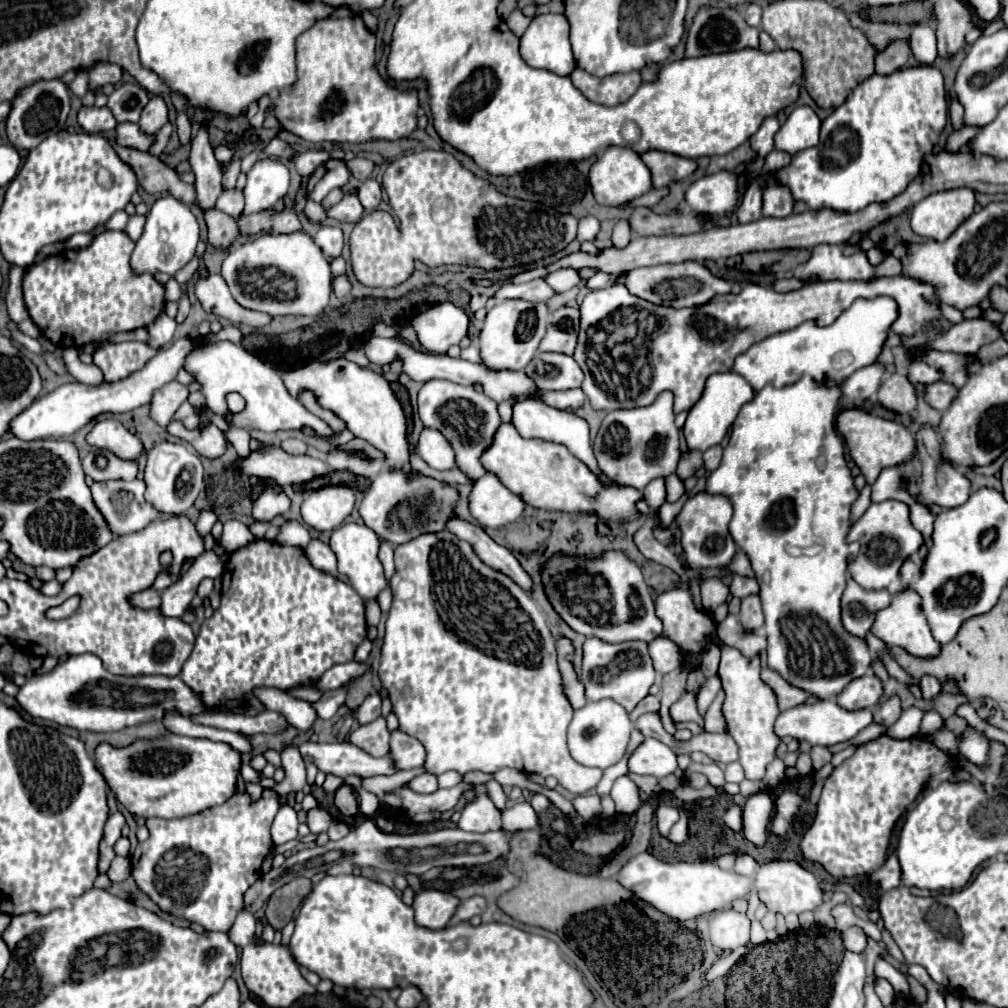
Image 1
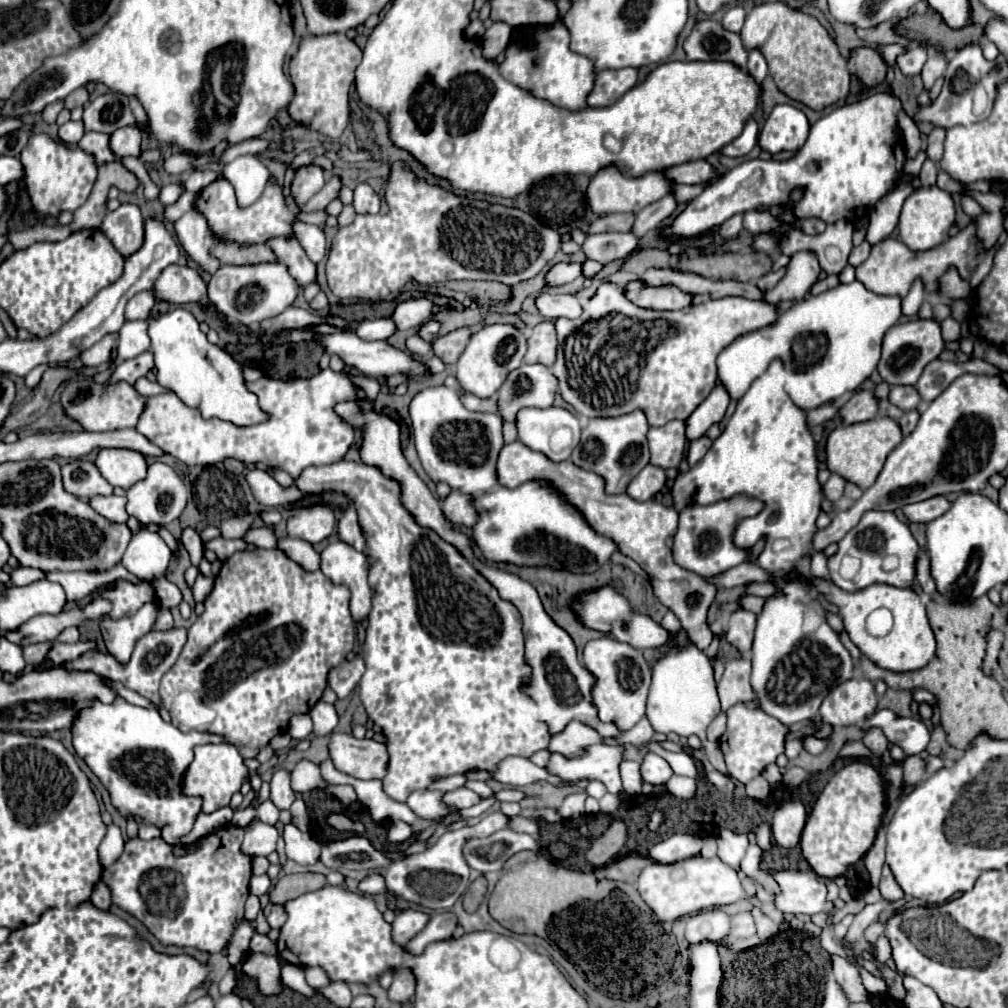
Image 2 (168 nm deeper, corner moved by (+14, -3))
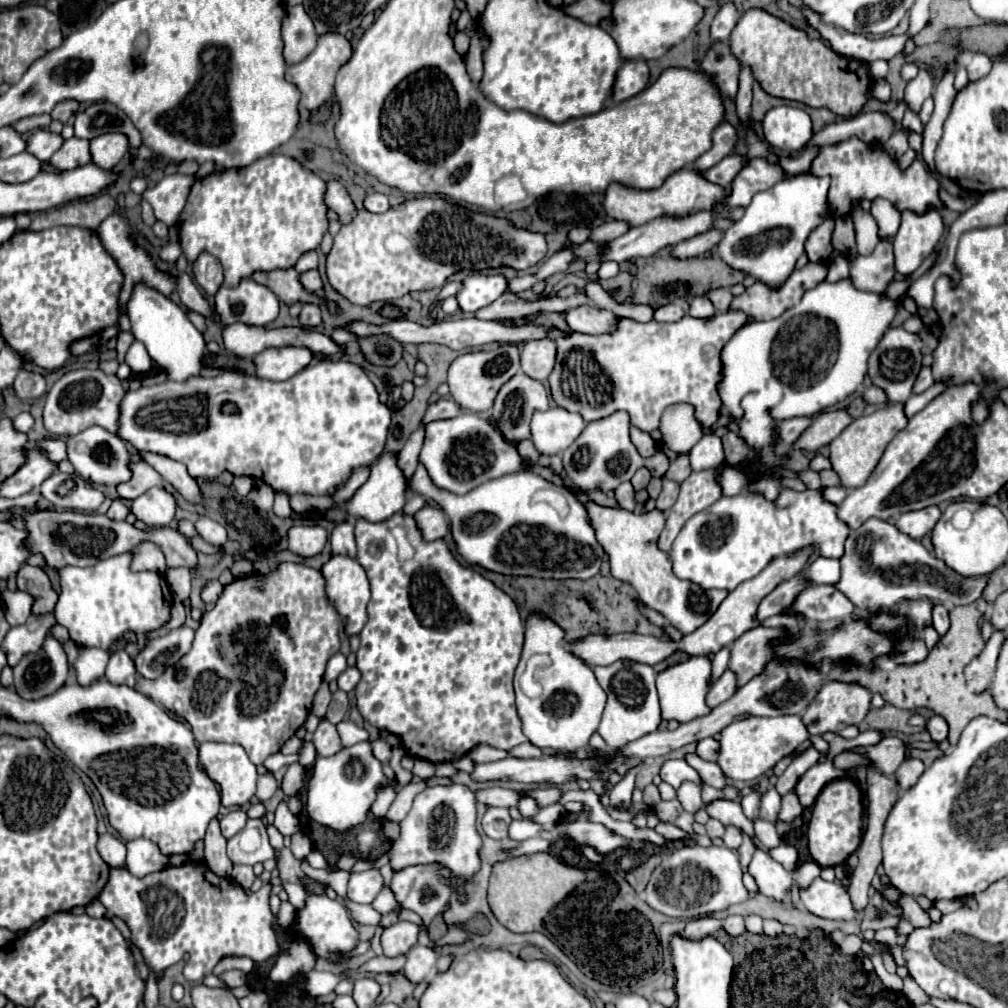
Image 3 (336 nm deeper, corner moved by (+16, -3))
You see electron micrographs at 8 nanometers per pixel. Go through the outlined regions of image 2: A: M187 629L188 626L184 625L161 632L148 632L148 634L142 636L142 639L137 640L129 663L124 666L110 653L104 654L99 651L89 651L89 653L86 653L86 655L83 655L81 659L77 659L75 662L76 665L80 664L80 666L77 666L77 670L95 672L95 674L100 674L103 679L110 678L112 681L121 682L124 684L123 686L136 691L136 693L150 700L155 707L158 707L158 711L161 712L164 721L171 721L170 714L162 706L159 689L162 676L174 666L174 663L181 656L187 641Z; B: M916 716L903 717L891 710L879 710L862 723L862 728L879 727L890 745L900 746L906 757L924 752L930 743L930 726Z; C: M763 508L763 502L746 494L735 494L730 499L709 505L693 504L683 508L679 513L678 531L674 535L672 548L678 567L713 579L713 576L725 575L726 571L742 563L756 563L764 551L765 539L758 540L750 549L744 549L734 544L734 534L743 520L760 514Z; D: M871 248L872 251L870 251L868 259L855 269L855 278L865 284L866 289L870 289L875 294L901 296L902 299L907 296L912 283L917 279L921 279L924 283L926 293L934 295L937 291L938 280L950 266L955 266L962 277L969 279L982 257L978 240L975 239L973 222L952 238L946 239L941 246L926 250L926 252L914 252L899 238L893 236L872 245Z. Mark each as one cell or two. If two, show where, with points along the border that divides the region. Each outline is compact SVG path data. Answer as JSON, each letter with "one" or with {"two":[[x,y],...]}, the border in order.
{"A":"one","B":"one","C":"one","D":"one"}

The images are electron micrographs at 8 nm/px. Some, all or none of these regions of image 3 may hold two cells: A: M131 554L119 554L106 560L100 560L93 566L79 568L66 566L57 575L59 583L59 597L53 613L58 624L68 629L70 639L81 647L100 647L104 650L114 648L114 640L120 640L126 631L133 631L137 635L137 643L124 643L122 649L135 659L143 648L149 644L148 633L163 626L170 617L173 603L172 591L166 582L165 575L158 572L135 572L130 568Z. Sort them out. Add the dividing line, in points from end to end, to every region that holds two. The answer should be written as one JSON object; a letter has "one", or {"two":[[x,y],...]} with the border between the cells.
{"A":"one"}

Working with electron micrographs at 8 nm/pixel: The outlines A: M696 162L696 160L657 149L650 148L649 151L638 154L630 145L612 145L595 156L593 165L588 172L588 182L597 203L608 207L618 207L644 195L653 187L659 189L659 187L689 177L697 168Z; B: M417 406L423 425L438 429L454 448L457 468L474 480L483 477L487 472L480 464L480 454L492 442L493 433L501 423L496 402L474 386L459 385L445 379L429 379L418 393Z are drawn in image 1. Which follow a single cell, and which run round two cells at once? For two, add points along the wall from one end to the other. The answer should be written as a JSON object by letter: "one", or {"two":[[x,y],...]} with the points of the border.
{"A":{"two":[[640,154],[639,158],[649,170],[653,186]]},"B":"one"}

